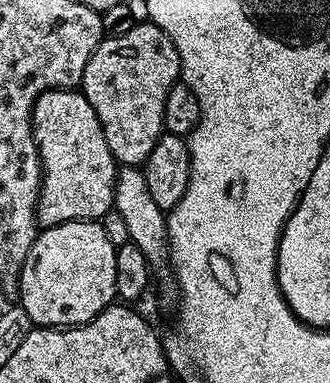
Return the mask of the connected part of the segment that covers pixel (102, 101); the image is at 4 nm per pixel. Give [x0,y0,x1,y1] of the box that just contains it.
[81,22,180,166]

